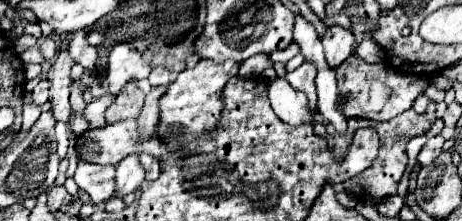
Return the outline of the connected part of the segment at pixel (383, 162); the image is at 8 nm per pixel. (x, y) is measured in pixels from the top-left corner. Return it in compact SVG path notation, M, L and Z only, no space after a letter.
M429 103L429 111L425 115L417 115L415 111L405 111L403 115L397 115L395 119L391 121L383 121L383 123L371 123L369 119L349 119L349 127L347 127L347 133L345 135L335 135L335 149L347 149L349 143L351 143L351 135L355 135L357 129L361 127L371 127L379 133L379 139L381 139L381 147L379 147L379 155L377 159L373 161L373 165L369 169L365 169L363 173L347 179L343 185L349 193L353 193L359 201L369 201L373 205L377 205L379 201L383 201L385 197L391 197L391 195L397 195L397 185L399 185L399 179L407 167L407 143L411 137L417 137L417 135L423 135L431 129L435 121L435 103Z

